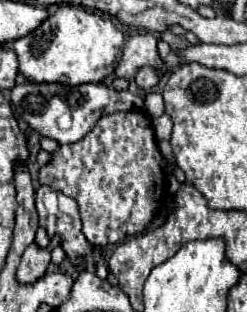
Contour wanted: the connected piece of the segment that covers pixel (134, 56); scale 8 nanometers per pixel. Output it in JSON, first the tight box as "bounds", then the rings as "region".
{"bounds":[116,31,162,81],"region":[[[138,31],[136,35],[132,35],[124,45],[122,59],[116,67],[116,75],[130,81],[130,79],[134,79],[138,69],[144,65],[162,69],[162,61],[158,59],[156,43],[158,43],[158,39],[154,37],[154,33]]]}

